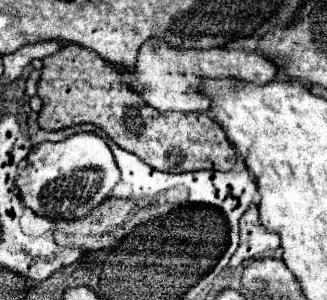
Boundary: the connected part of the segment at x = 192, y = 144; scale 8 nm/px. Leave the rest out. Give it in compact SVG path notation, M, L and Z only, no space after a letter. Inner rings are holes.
M73 43L41 61L43 69L37 83L37 95L43 101L37 119L41 129L57 131L79 123L95 123L119 147L165 173L197 169L229 171L235 165L235 149L229 145L223 129L207 113L159 113L147 107L147 103L117 77L115 67L95 55L95 51Z

